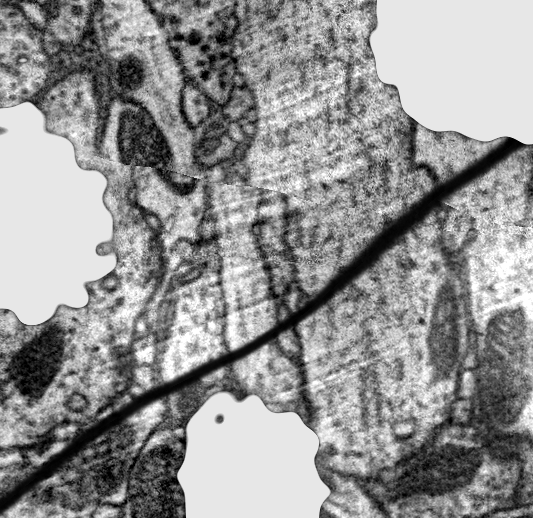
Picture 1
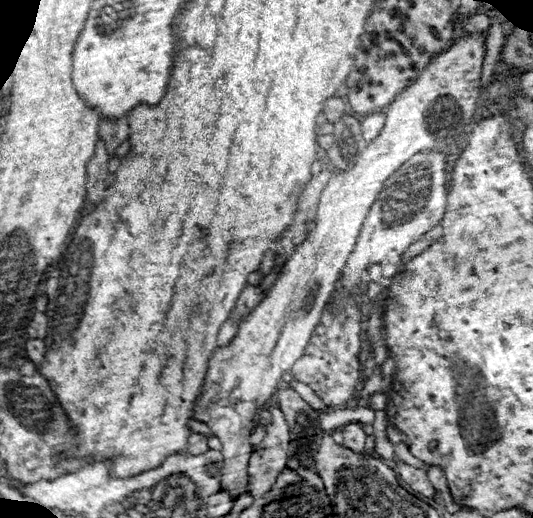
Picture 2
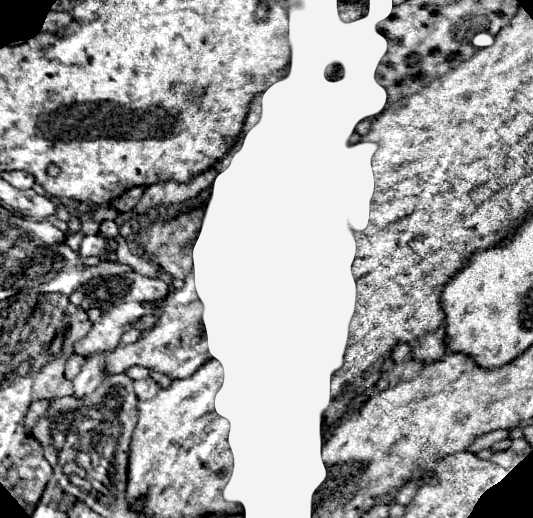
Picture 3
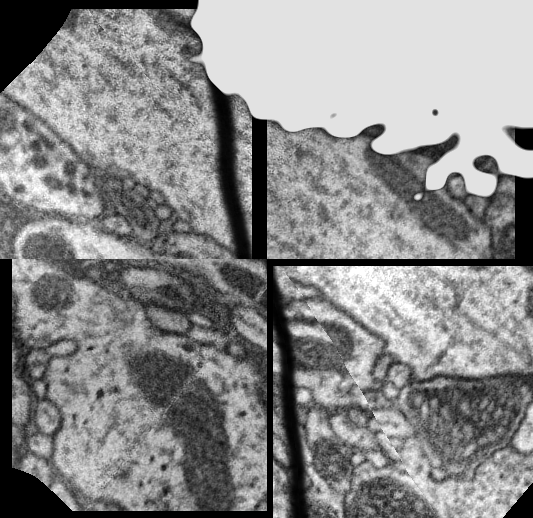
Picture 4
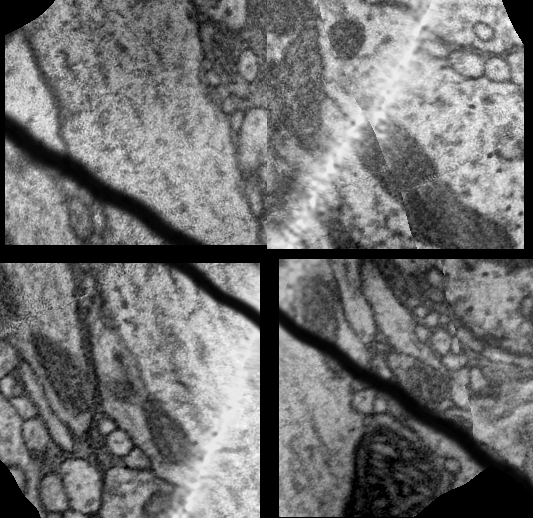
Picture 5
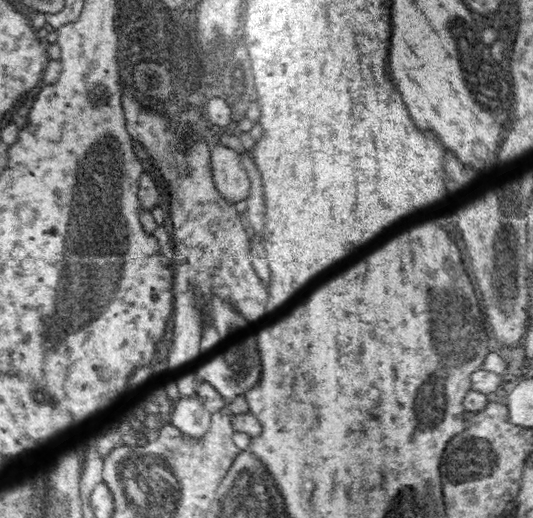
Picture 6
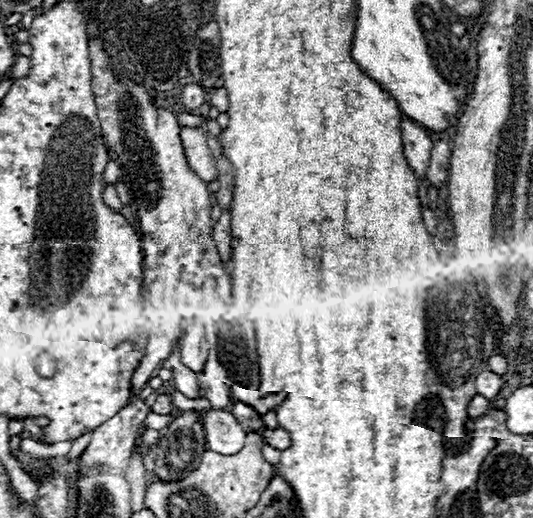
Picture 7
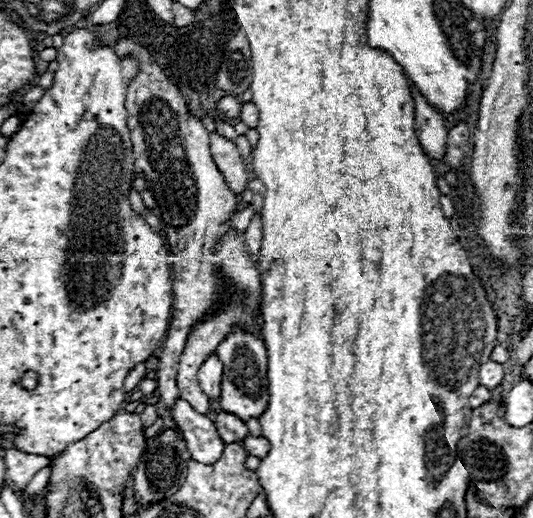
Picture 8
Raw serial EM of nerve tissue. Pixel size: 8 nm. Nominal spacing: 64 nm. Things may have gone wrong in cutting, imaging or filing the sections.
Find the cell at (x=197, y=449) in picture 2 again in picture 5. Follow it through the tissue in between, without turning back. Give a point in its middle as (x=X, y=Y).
(x=362, y=401)

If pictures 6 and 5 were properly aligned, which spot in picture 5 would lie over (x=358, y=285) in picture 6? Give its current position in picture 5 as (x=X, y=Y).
(x=192, y=310)

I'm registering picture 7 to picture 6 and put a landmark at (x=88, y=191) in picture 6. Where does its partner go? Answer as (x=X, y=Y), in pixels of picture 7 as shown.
(x=57, y=177)

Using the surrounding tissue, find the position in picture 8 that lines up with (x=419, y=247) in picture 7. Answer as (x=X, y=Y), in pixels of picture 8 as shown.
(x=435, y=233)

